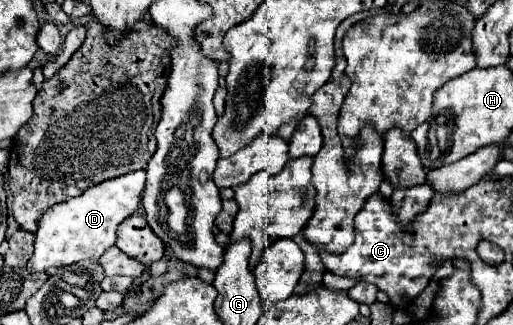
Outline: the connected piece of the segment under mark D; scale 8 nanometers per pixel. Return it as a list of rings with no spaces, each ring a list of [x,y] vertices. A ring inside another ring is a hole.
[[[134,170],[100,182],[88,188],[84,194],[48,208],[38,222],[34,254],[30,256],[26,268],[30,272],[46,272],[48,268],[62,268],[84,258],[100,258],[116,242],[118,224],[138,210],[144,186],[146,170]]]

